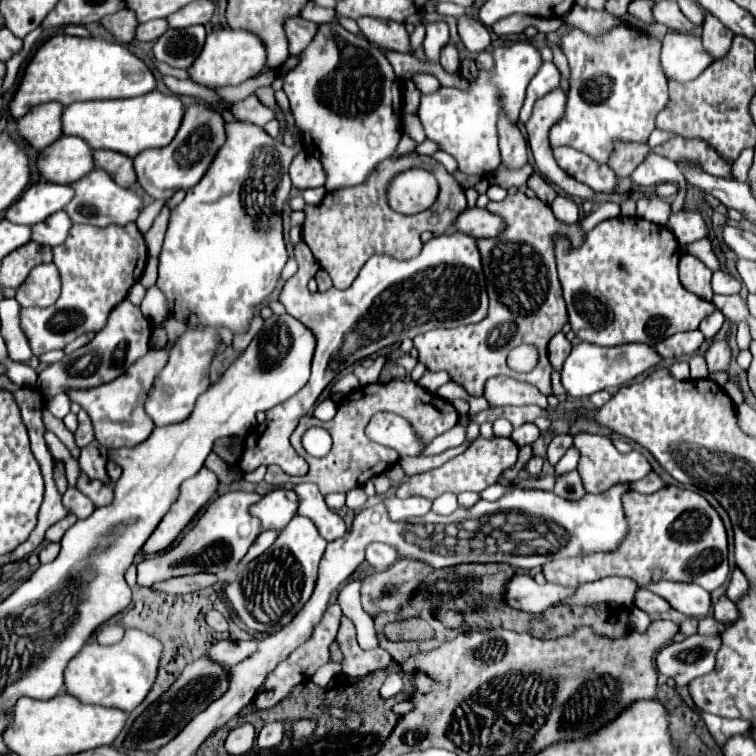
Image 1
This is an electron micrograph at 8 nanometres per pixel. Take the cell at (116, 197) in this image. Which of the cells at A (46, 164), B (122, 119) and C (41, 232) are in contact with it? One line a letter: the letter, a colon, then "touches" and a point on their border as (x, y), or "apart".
A: touches (82, 177)
B: apart
C: touches (68, 215)

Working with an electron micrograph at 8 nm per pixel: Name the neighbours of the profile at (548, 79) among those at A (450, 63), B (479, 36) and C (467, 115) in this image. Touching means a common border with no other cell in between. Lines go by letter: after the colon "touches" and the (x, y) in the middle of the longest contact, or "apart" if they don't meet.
A: apart
B: apart
C: touches (526, 89)

